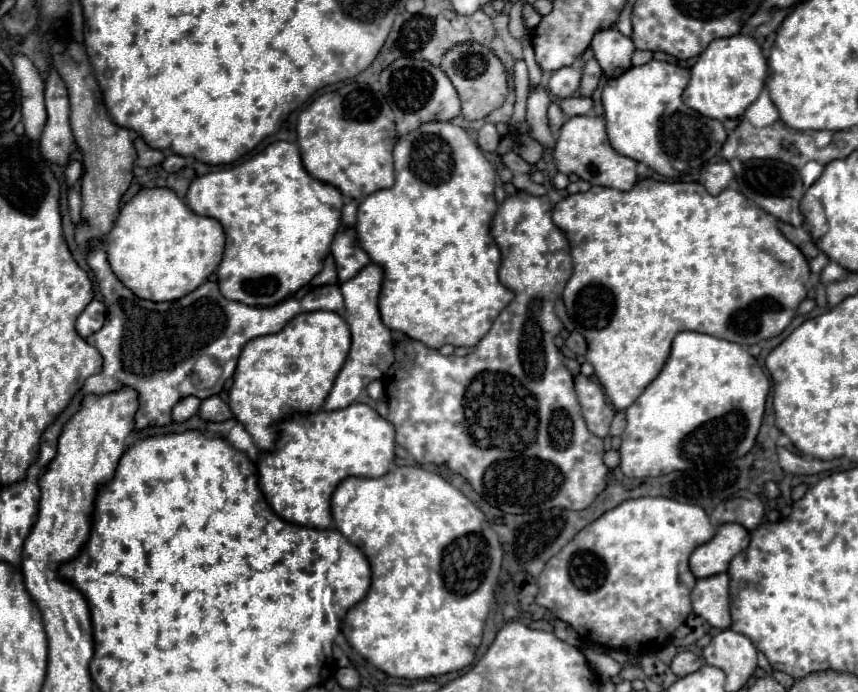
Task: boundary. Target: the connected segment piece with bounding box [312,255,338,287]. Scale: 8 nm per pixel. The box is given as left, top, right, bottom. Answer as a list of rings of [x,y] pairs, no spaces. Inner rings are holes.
[[[332,255],[326,257],[324,261],[324,269],[312,279],[312,285],[314,287],[320,287],[320,285],[336,285],[338,283],[338,275],[336,275],[336,265],[332,261]]]

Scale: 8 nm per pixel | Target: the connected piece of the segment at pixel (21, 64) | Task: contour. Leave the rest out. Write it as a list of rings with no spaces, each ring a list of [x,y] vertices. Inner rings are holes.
[[[24,55],[12,57],[16,77],[20,79],[22,91],[22,123],[26,129],[26,137],[38,141],[48,121],[46,105],[44,105],[44,81],[40,79],[32,61]]]

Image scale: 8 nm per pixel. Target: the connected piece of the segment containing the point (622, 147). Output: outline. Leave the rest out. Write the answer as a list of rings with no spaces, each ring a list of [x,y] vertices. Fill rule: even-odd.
[[[656,59],[610,79],[602,91],[602,105],[608,139],[616,153],[646,163],[664,177],[676,177],[684,169],[696,169],[710,163],[720,153],[726,131],[718,119],[704,117],[682,103],[682,91],[688,81],[688,69]],[[662,137],[666,137],[668,143],[664,143]]]

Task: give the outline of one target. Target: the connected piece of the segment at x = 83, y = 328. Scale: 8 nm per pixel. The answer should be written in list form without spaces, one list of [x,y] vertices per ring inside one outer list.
[[[92,301],[78,317],[76,321],[76,331],[80,337],[90,337],[92,333],[100,331],[102,325],[106,321],[106,309],[104,309],[104,303],[102,301]]]

